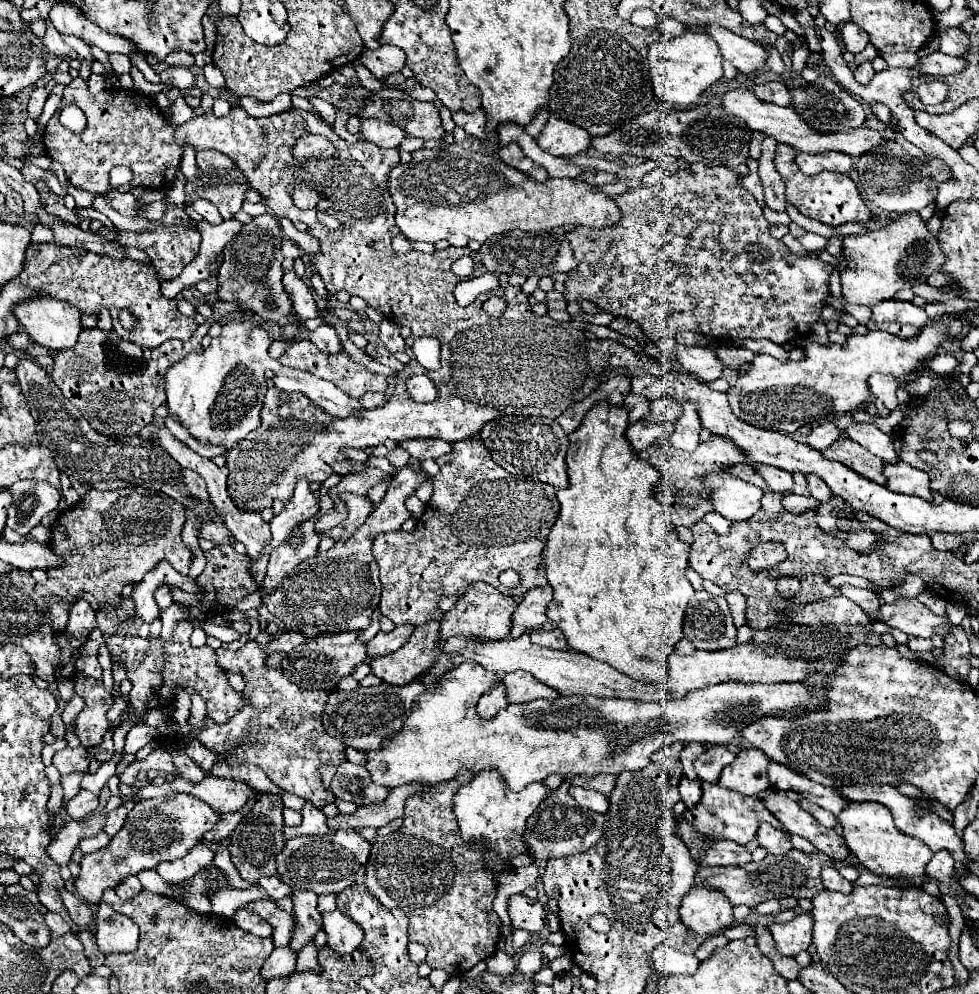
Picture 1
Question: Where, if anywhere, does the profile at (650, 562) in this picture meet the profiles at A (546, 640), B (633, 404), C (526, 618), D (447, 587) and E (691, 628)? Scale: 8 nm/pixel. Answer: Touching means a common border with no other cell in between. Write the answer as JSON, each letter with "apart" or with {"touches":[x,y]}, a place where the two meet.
{"A":{"touches":[563,635]},"B":{"touches":[627,413]},"C":{"touches":[550,601]},"D":{"touches":[547,536]},"E":{"touches":[684,613]}}

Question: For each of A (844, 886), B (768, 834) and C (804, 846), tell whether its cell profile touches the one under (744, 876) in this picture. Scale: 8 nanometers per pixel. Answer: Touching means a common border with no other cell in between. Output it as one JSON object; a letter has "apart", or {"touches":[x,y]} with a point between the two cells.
{"A":{"touches":[820,874]},"B":{"touches":[779,854]},"C":{"touches":[803,852]}}

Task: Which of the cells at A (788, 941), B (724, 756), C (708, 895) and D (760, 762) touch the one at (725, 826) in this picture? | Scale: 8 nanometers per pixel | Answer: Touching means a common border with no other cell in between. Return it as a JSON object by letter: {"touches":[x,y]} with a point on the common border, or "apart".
{"A":"apart","B":{"touches":[708,781]},"C":"apart","D":{"touches":[735,790]}}

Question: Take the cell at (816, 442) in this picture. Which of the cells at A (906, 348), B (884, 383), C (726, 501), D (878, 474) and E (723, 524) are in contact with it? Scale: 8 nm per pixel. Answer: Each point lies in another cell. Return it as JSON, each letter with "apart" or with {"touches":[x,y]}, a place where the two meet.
{"A":{"touches":[822,423]},"B":"apart","C":"apart","D":{"touches":[833,443]},"E":"apart"}

